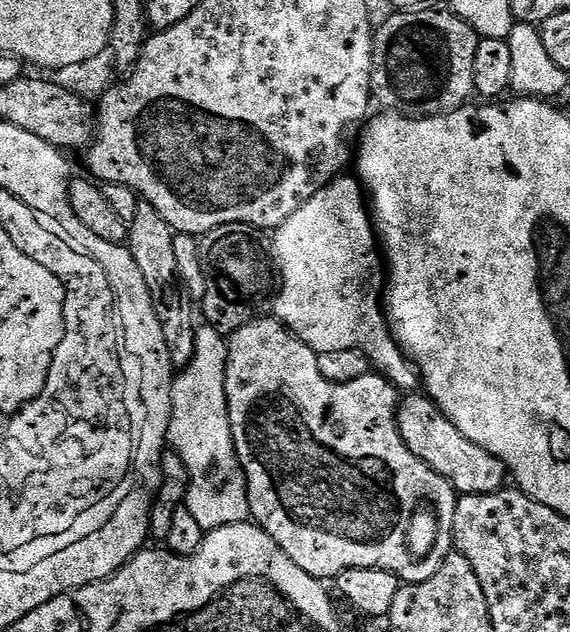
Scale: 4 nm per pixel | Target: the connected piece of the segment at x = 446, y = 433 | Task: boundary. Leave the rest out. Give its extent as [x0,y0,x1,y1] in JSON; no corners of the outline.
[396,394,510,496]

